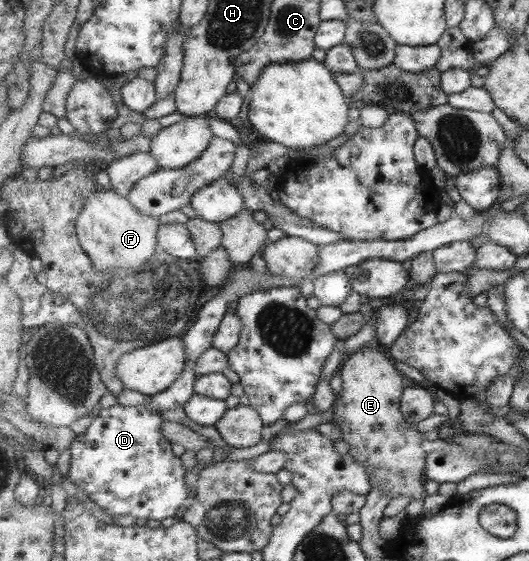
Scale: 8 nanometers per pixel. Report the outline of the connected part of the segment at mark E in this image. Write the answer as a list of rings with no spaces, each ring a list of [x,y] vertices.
[[[377,343],[362,347],[342,366],[342,390],[333,407],[332,423],[342,429],[342,440],[349,444],[348,452],[367,468],[372,489],[382,487],[391,498],[402,495],[423,499],[426,496],[424,483],[428,453],[422,448],[424,434],[416,430],[416,423],[406,420],[401,410],[404,374]]]

